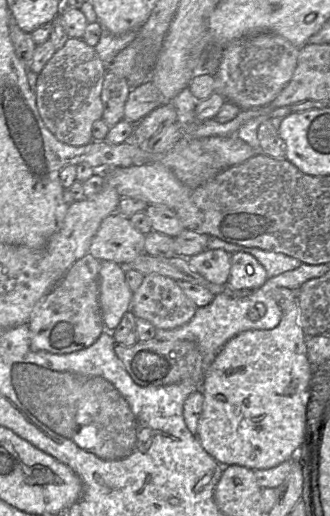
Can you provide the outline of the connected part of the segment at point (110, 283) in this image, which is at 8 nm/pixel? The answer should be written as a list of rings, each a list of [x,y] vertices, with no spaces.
[[[101,261],[99,299],[104,330],[113,335],[123,315],[130,310],[133,292],[125,281],[125,271],[118,263]]]

